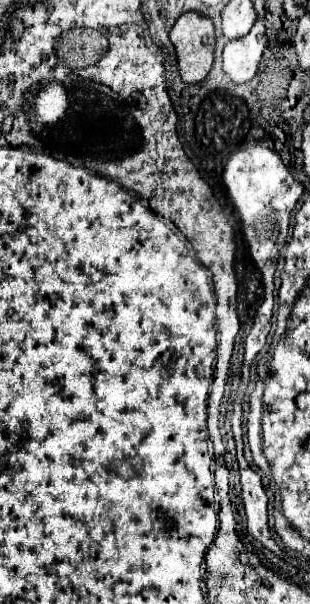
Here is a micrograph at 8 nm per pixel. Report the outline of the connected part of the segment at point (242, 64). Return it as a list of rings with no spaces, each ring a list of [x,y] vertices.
[[[257,20],[247,36],[227,42],[223,50],[223,70],[231,80],[243,84],[257,74],[259,62],[269,44],[265,32],[267,32],[265,24]]]

